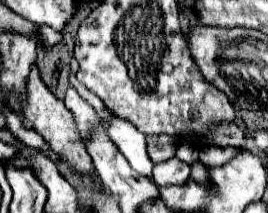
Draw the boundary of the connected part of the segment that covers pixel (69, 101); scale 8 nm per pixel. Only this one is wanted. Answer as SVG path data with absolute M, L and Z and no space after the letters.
M69 86L67 96L65 96L65 106L73 112L75 122L77 122L77 130L81 134L81 140L85 142L87 132L91 130L91 126L95 128L95 124L99 122L99 116L95 114L95 110L77 94L77 90L73 86Z

